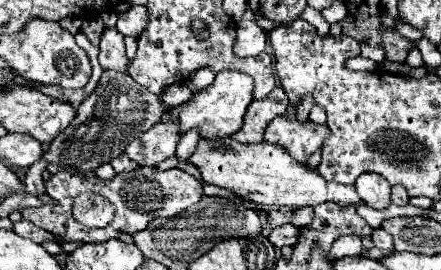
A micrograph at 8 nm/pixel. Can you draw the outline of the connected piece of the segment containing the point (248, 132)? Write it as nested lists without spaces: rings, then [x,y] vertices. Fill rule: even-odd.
[[[276,87],[268,97],[252,101],[244,115],[244,125],[232,135],[234,141],[258,143],[264,141],[264,127],[278,115],[284,115],[288,109],[288,97],[282,87]]]

